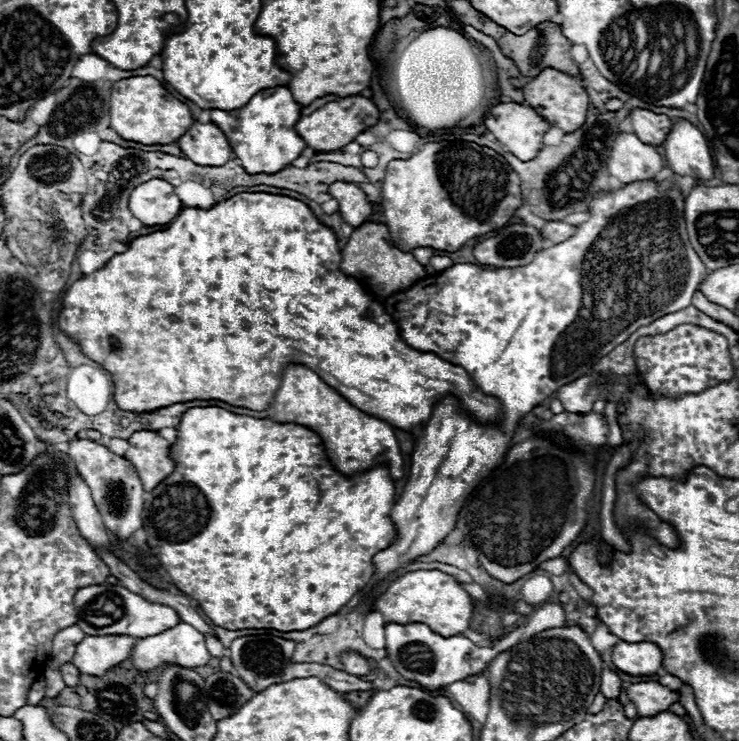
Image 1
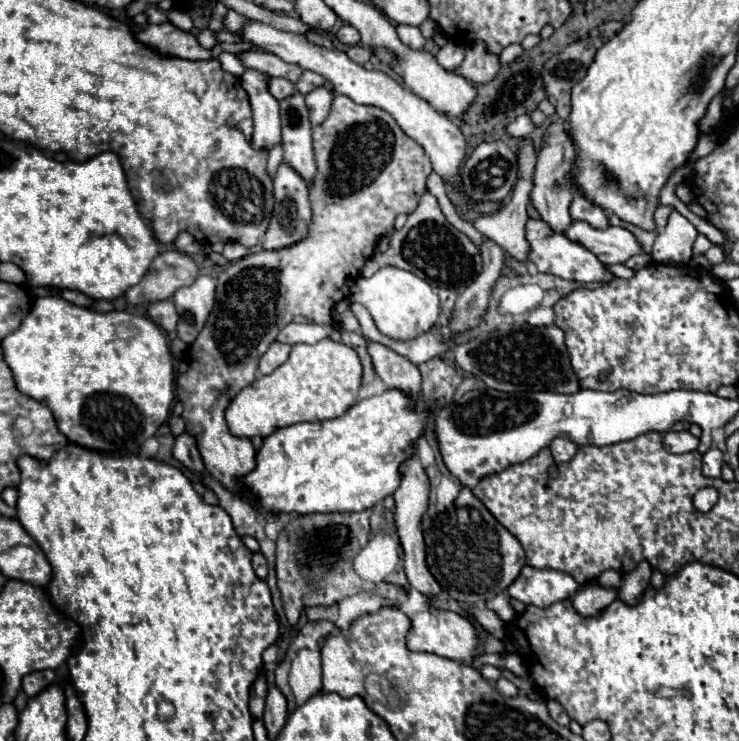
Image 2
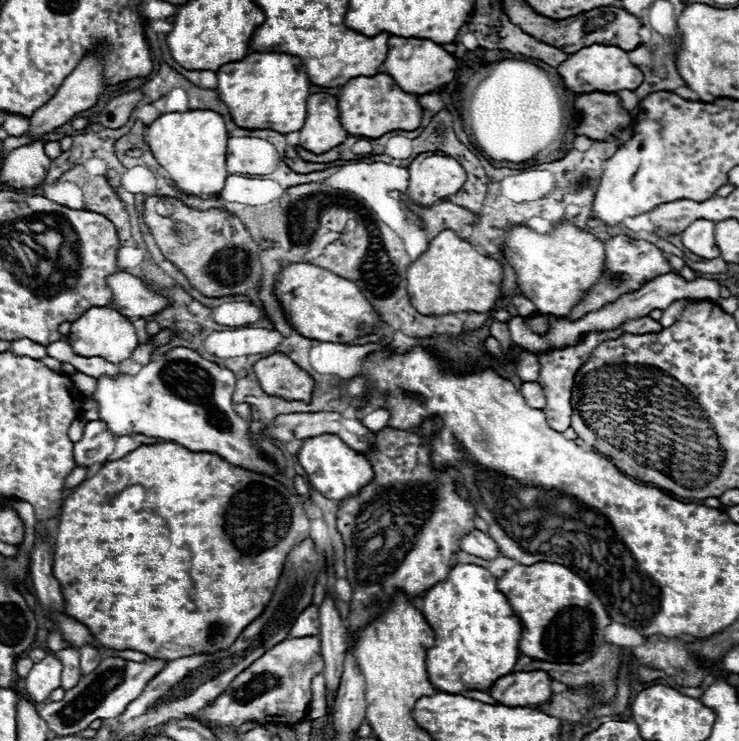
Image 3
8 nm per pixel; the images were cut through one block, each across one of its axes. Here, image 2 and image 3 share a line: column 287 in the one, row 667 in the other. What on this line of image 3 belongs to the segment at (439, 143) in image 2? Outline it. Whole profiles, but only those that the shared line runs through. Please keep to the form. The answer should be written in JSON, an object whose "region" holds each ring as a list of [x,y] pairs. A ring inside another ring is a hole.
{"region":[[[46,654],[46,658],[32,666],[28,676],[24,678],[26,694],[34,702],[46,702],[46,698],[60,688],[60,672],[62,664],[54,654]]]}

